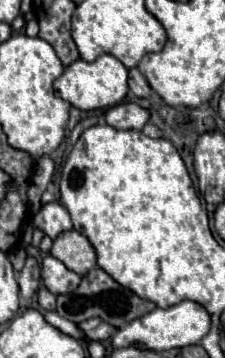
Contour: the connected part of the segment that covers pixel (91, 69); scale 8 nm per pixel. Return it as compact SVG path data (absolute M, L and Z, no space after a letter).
M100 55L94 63L86 63L82 59L74 61L70 67L64 69L64 73L54 81L56 93L82 111L94 111L94 109L108 109L118 103L128 93L128 69L112 55Z

